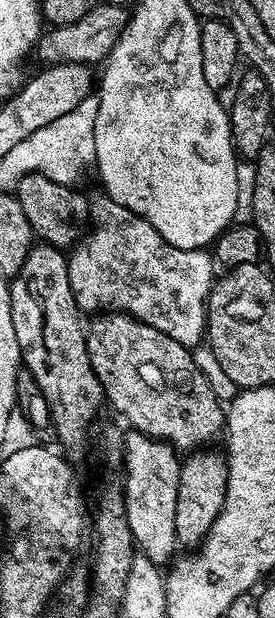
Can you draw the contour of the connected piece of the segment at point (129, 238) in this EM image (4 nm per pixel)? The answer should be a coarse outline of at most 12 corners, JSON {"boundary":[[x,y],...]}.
{"boundary":[[106,195],[67,254],[80,310],[206,337],[213,254]]}

